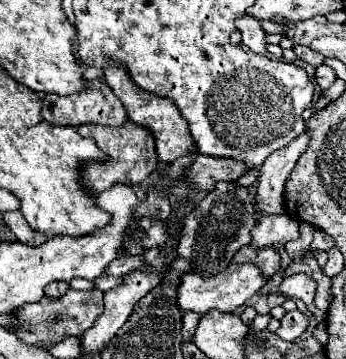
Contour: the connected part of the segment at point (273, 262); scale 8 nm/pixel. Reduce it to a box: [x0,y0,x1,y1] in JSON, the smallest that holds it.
[231,245,279,279]

